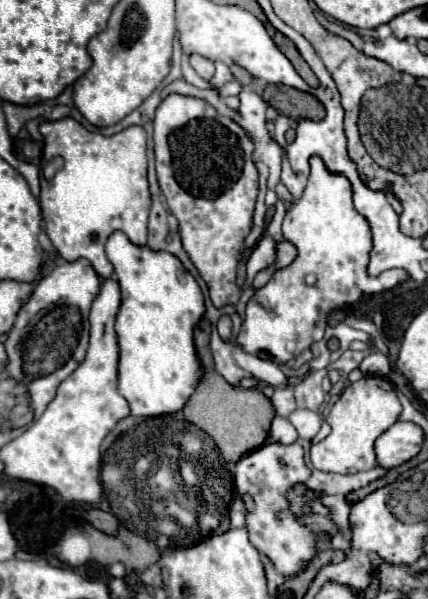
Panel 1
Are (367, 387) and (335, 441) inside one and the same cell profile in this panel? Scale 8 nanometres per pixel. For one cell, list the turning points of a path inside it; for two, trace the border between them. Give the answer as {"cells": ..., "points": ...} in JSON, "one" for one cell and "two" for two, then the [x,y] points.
{"cells":"one","points":[[360,396]]}

